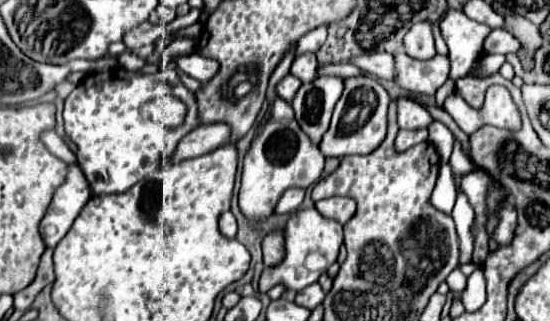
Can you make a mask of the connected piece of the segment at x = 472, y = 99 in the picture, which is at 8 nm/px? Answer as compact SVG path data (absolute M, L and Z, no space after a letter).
M499 74L489 76L489 78L485 78L485 80L477 80L477 78L473 78L473 76L465 76L465 78L457 80L457 90L459 90L459 94L463 96L463 100L465 100L469 106L481 108L483 98L485 98L485 90L487 90L491 84L503 84L505 88L509 88L509 90L511 90L511 96L513 96L513 100L519 104L519 108L521 108L521 110L525 108L523 98L521 98L521 90L519 90L517 86L513 86L513 82L505 80L505 78L499 76Z

